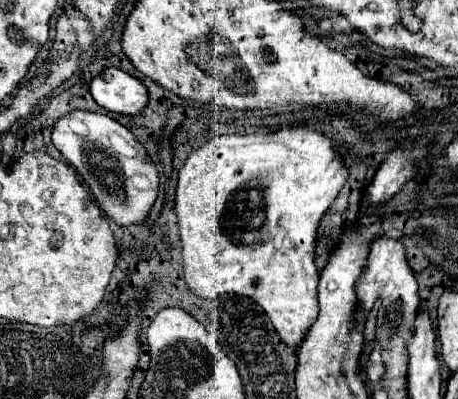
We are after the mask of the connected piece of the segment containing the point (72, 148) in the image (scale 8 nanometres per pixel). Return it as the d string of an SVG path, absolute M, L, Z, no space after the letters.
M72 111L52 127L54 147L68 159L90 187L102 211L118 225L142 223L158 197L158 171L148 159L142 143L108 115L96 111Z

